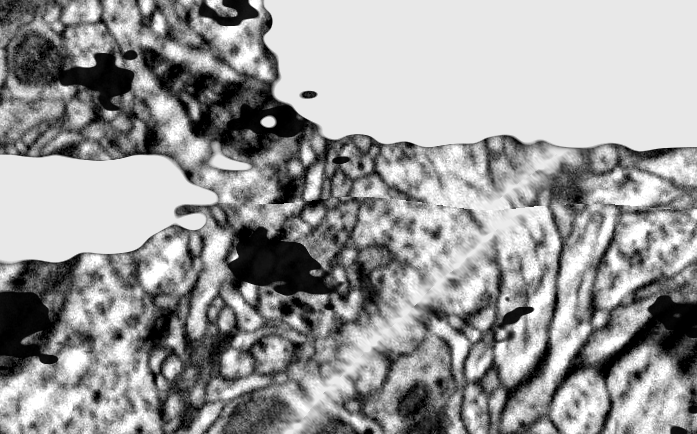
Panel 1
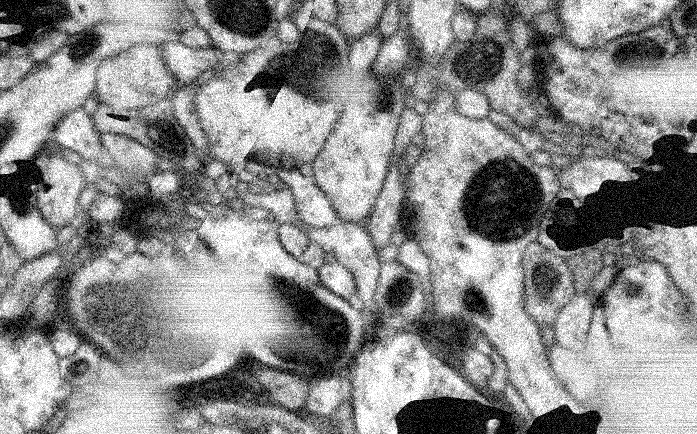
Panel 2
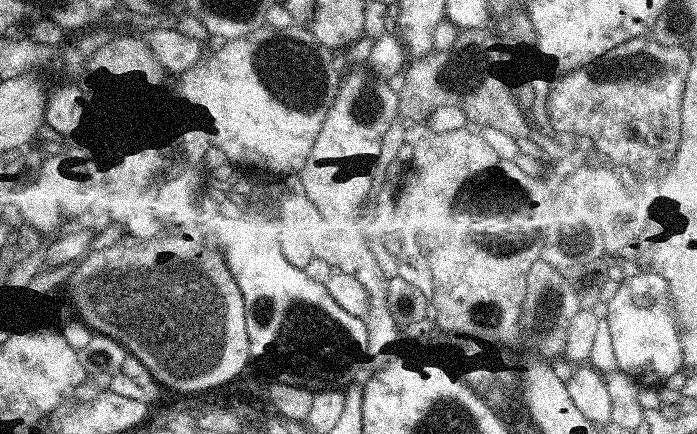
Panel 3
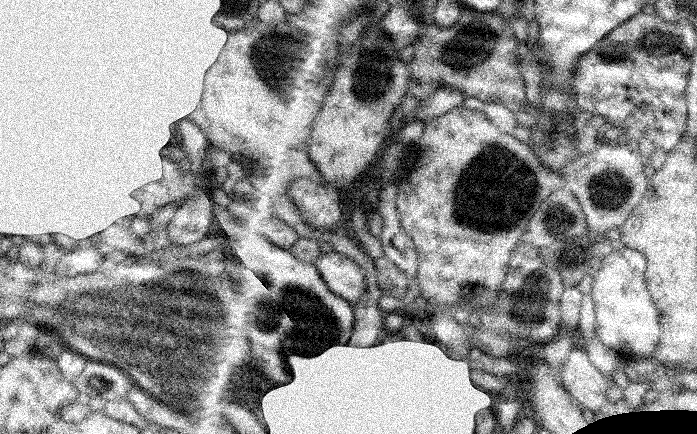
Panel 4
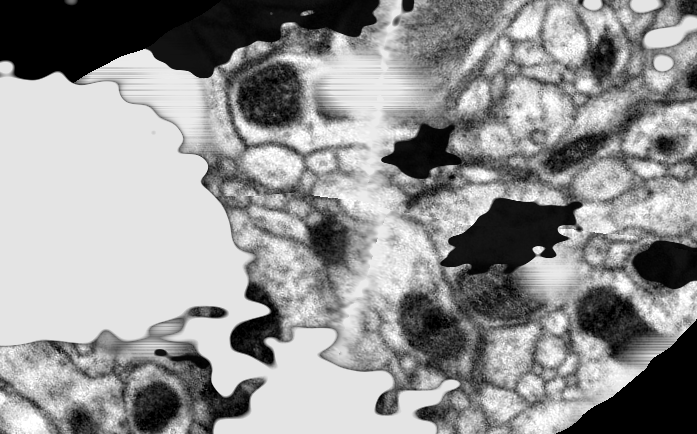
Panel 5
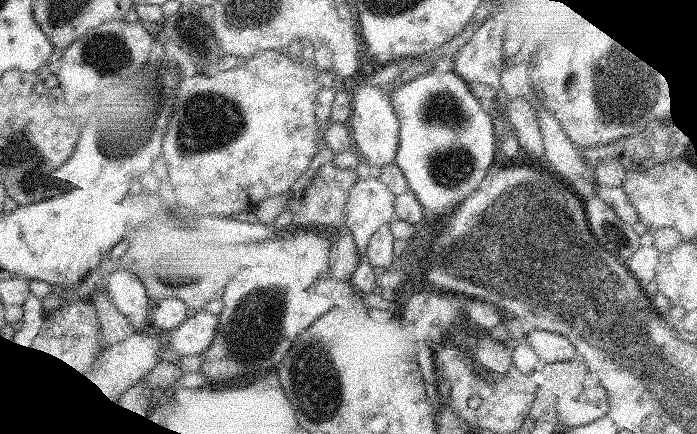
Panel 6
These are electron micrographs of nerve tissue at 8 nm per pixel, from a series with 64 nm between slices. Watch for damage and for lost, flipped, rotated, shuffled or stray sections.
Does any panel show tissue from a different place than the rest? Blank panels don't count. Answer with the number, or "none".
1

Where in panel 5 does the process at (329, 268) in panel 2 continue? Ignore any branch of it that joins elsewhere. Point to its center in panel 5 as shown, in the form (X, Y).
(272, 167)

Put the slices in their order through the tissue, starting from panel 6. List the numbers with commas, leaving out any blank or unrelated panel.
6, 5, 4, 3, 2

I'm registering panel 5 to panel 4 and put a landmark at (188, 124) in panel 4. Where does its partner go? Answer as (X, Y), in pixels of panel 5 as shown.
(513, 179)

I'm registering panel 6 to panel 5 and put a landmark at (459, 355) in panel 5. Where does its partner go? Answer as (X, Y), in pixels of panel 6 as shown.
(244, 351)

